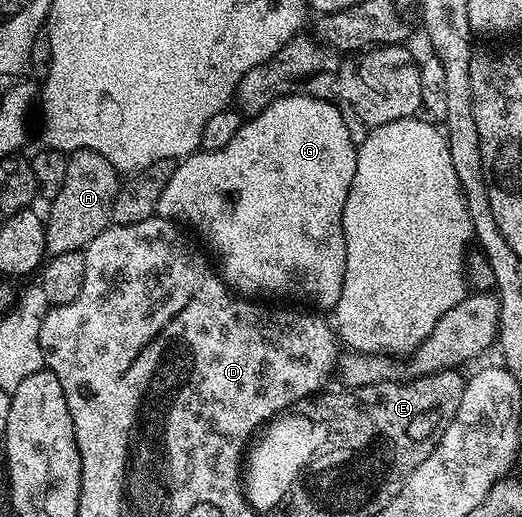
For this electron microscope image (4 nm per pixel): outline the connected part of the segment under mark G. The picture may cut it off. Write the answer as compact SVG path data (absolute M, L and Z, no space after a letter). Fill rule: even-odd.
M288 95L279 97L267 105L257 115L246 118L242 122L239 133L231 137L231 142L223 145L223 149L214 151L198 150L196 153L180 160L174 166L171 181L167 181L167 189L159 196L157 215L163 219L190 223L205 238L204 246L217 254L215 267L225 286L241 297L261 297L257 295L274 295L274 300L302 299L302 304L321 313L334 310L343 293L343 277L347 269L347 241L343 233L343 205L347 205L347 193L351 193L351 181L355 181L355 165L357 164L358 144L353 143L353 135L349 132L350 120L343 114L342 108L329 99L316 99L314 95Z

